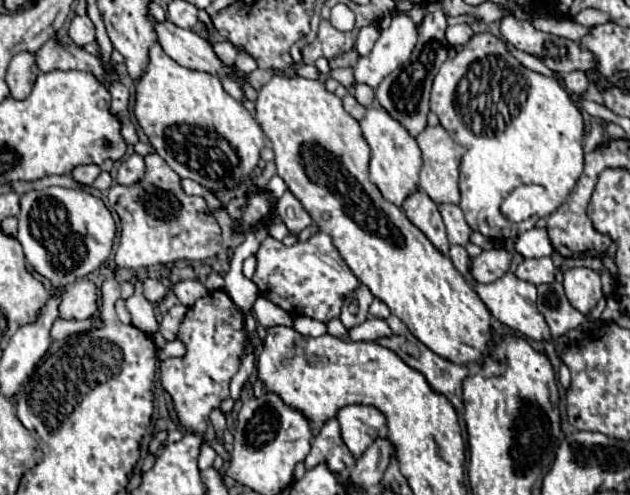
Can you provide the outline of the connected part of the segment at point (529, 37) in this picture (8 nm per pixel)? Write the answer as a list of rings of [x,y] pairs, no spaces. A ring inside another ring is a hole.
[[[508,16],[502,20],[502,26],[500,26],[500,32],[502,32],[502,38],[506,42],[510,42],[514,48],[526,52],[526,54],[532,54],[536,58],[542,58],[544,64],[550,68],[550,70],[558,70],[558,72],[574,72],[574,70],[580,70],[580,72],[598,72],[598,62],[594,58],[594,54],[590,50],[584,50],[580,46],[580,42],[574,42],[574,40],[568,40],[568,38],[560,38],[560,36],[554,36],[554,34],[546,34],[546,32],[540,32],[532,26],[532,22],[528,20],[518,20],[514,16]]]

